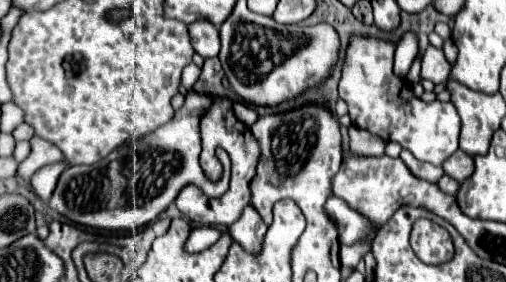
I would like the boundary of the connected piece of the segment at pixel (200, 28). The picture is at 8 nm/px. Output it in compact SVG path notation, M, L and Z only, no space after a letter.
M200 20L200 22L194 22L194 24L188 24L188 32L190 32L194 52L198 52L202 58L218 56L220 34L218 34L218 28L214 24Z

